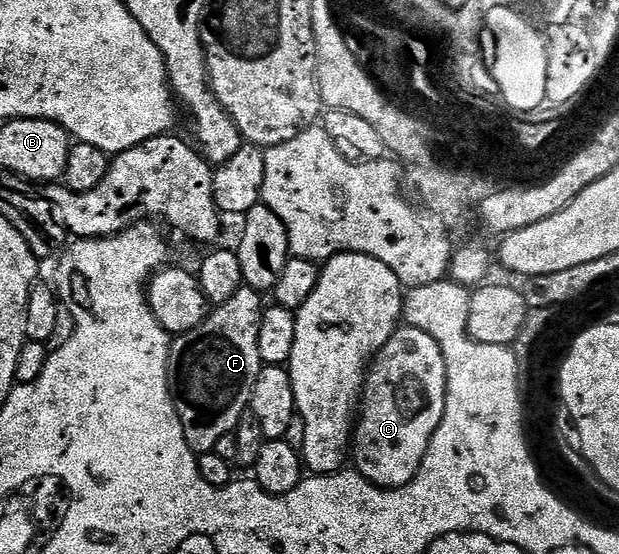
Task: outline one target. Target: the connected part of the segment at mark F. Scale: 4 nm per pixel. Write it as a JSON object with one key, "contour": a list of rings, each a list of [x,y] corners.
{"contour":[[[244,284],[233,300],[214,307],[197,328],[171,343],[167,361],[171,399],[185,428],[185,440],[196,455],[212,453],[217,440],[234,434],[241,416],[251,408],[253,384],[265,365],[259,347],[263,298],[260,291]]]}

